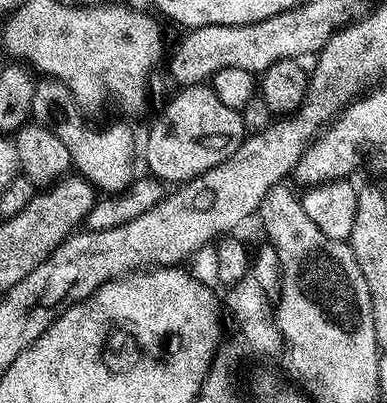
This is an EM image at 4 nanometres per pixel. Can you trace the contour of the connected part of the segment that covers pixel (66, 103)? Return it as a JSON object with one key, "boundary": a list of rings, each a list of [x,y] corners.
{"boundary":[[[45,77],[38,80],[34,87],[35,94],[31,101],[32,120],[42,125],[51,121],[53,131],[71,156],[72,168],[76,174],[102,194],[114,195],[124,191],[133,182],[136,174],[133,163],[135,131],[127,124],[130,122],[118,119],[119,121],[107,129],[95,129],[86,123],[86,116],[62,82]]]}

